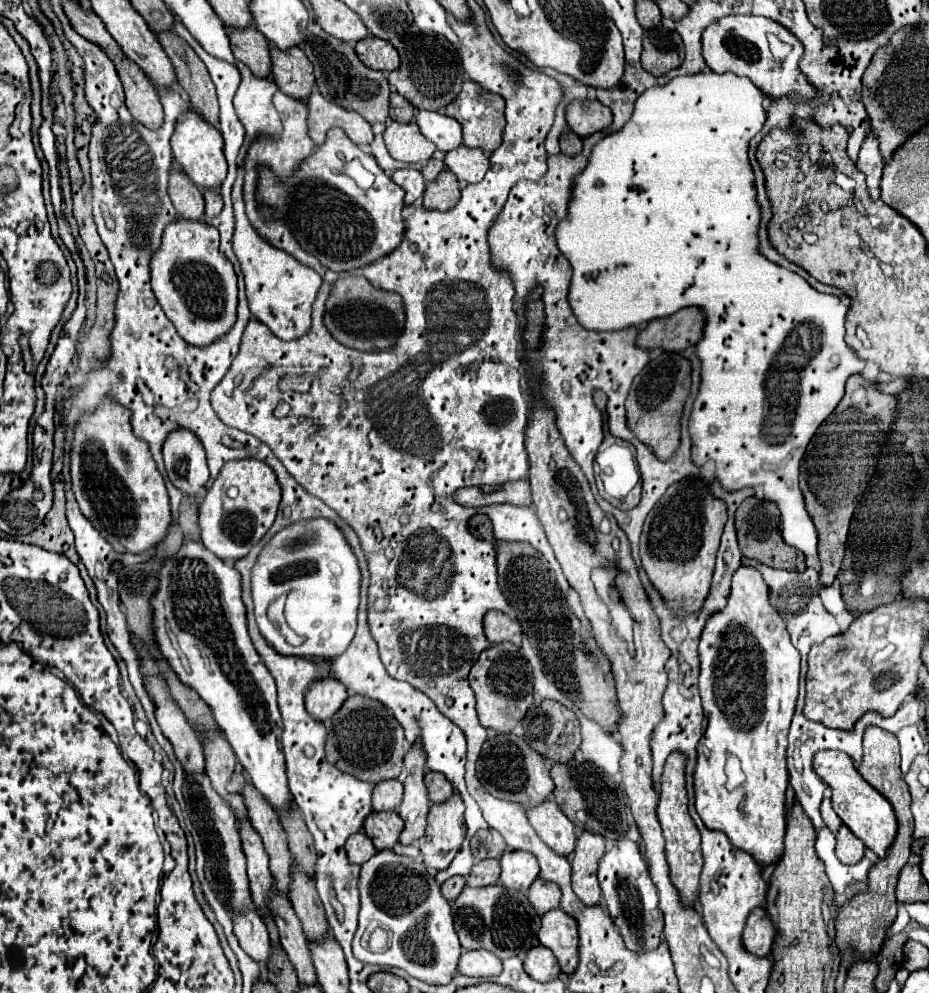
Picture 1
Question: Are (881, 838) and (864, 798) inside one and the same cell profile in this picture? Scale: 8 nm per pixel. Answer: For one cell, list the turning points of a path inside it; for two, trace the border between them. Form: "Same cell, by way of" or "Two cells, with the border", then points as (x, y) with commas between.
Same cell, by way of (874, 817)

